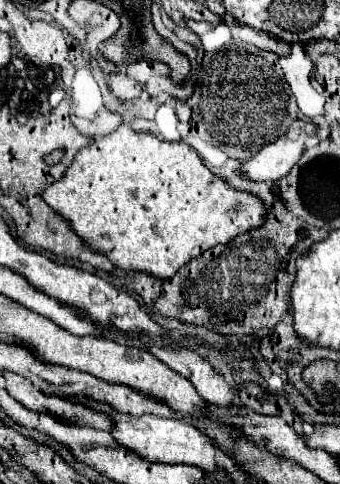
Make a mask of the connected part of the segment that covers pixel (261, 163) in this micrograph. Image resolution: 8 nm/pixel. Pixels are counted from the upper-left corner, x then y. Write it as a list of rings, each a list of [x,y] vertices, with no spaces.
[[[293,121],[283,139],[263,147],[255,157],[241,163],[239,173],[249,181],[275,181],[289,173],[305,149],[305,139],[315,133],[315,125],[307,121]]]

